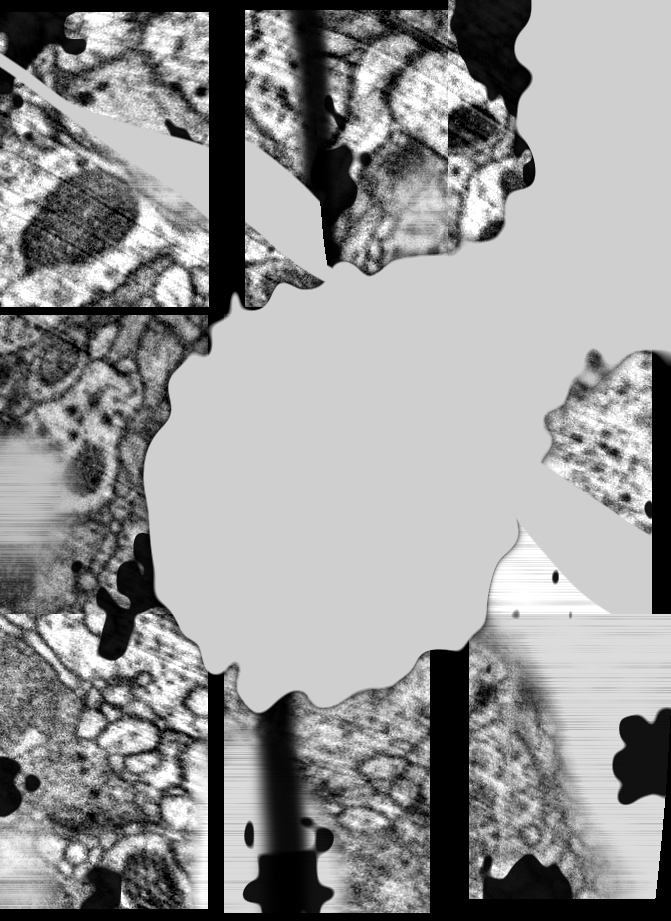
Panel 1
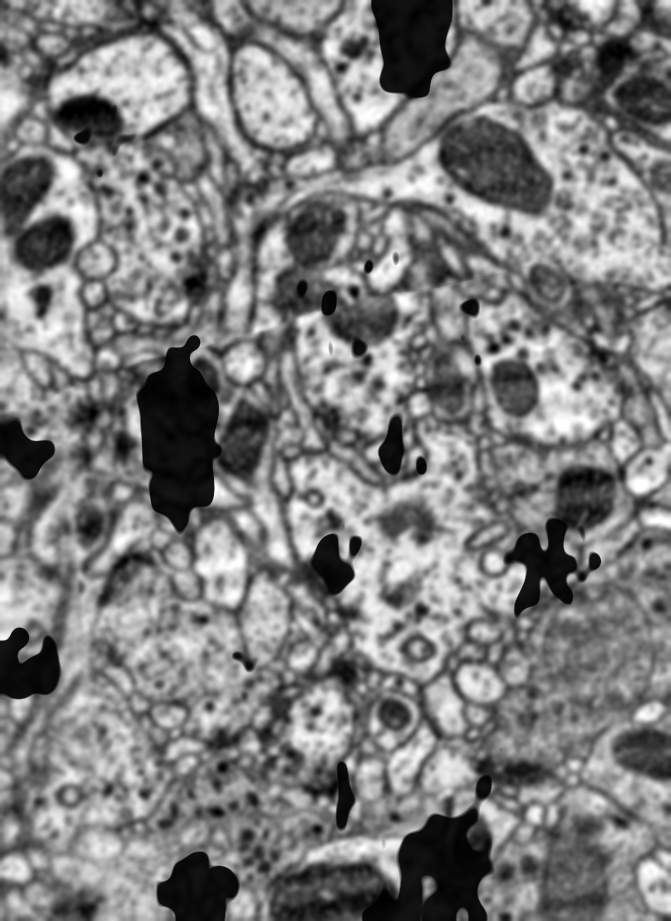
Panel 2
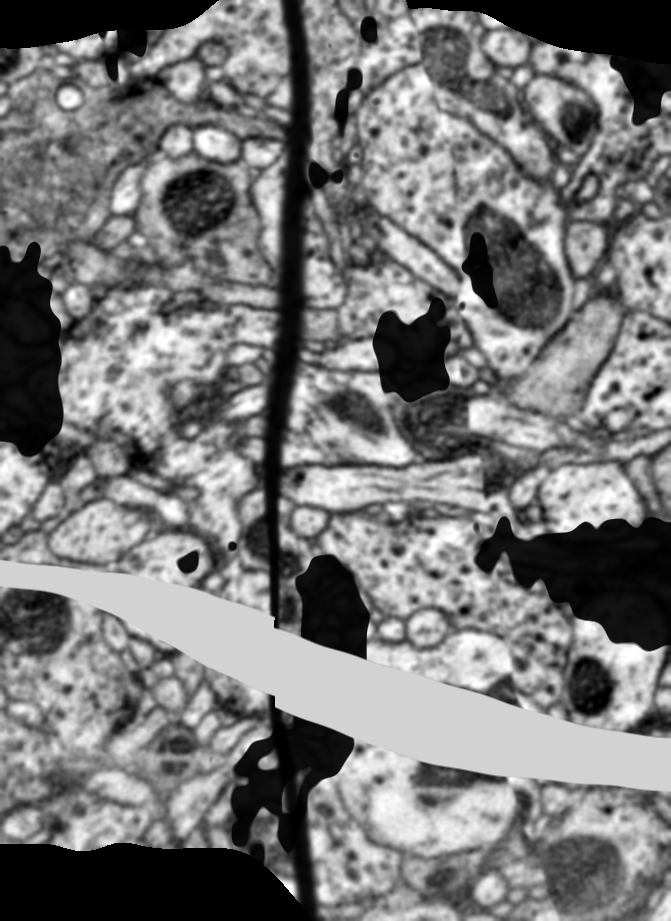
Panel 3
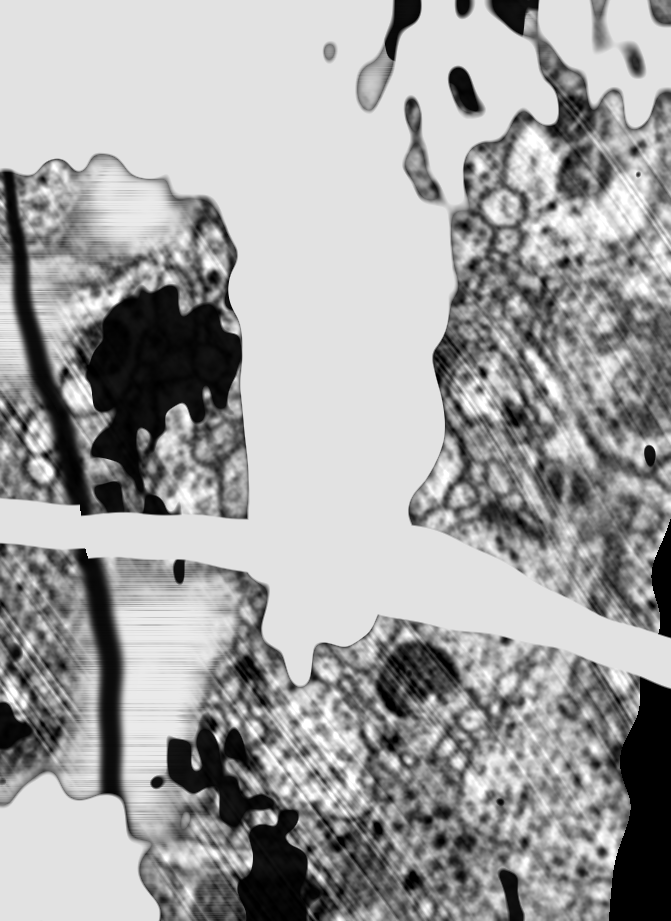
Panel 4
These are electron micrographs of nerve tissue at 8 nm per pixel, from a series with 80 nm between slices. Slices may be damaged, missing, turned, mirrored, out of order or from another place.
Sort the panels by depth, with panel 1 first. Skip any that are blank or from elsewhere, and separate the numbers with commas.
1, 2, 3, 4

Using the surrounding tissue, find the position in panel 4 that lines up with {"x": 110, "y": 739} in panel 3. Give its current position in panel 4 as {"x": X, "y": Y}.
{"x": 545, "y": 544}

